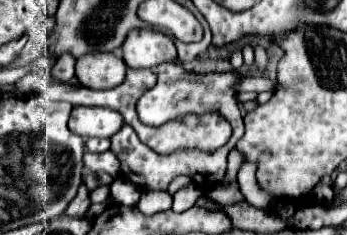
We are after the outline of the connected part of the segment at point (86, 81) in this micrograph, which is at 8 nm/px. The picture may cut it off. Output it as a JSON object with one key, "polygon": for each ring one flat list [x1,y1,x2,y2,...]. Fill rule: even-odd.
{"polygon":[[87,53,77,59,75,75,83,87,111,89,125,79,127,65,115,53]]}

